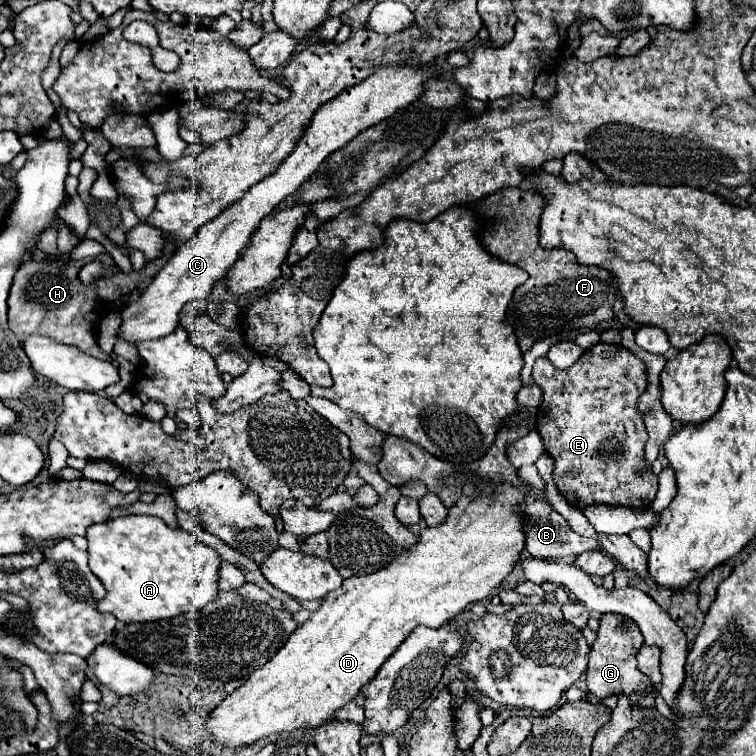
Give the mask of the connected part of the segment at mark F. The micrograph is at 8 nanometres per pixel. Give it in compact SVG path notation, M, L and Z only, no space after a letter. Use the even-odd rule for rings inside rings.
M509 187L489 195L481 201L481 205L477 205L477 213L489 221L481 235L485 249L505 263L513 263L529 273L525 285L515 289L513 301L507 309L507 321L513 325L523 353L527 353L535 341L547 335L593 327L595 323L613 319L613 275L595 265L579 265L569 249L545 249L539 245L539 219L545 203L547 199L541 193Z

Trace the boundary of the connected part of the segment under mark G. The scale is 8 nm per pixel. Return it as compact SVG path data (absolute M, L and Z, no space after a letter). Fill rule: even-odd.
M607 613L601 617L601 627L597 631L597 639L591 645L589 667L587 667L587 689L597 699L605 699L611 695L627 695L631 707L655 707L655 685L651 679L639 671L637 653L643 647L643 635L635 621Z

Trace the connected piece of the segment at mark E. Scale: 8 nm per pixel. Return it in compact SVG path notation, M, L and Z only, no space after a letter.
M597 343L595 347L587 349L567 371L559 371L547 357L539 357L533 365L533 381L543 391L543 401L537 407L537 431L543 439L545 451L555 461L553 481L561 495L577 509L595 503L649 509L649 503L657 493L657 477L651 469L639 475L639 471L645 469L643 447L647 443L645 423L641 421L637 409L639 395L647 387L643 361L625 347Z

